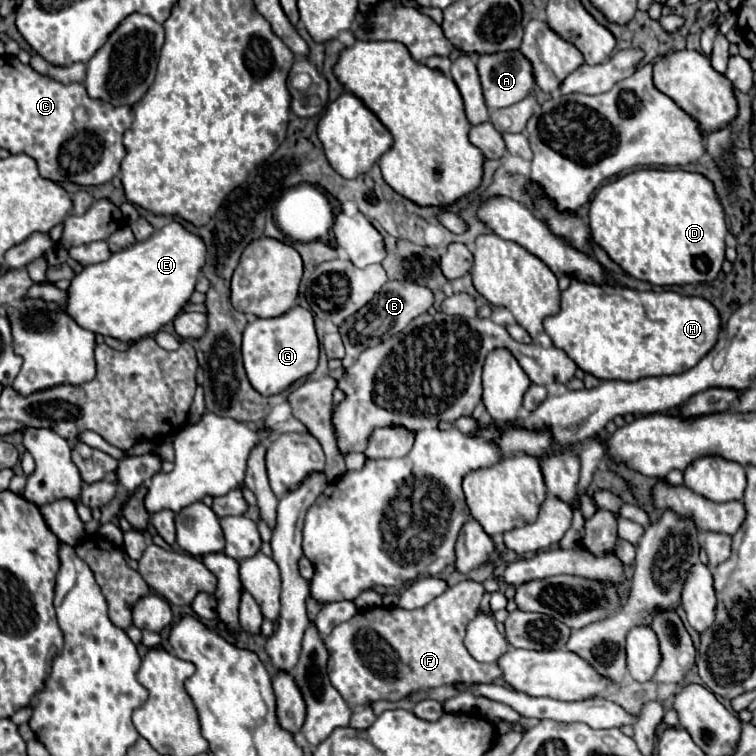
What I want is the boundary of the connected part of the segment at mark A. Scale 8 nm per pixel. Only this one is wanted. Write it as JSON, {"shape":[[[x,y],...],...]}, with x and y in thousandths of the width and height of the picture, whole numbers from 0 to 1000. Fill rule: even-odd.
{"shape":[[[687,66],[639,71],[631,79],[631,93],[647,143],[671,143],[705,122],[705,90]]]}

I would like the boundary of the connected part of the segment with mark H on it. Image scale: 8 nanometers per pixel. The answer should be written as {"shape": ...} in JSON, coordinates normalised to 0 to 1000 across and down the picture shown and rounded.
{"shape":[[[755,370],[753,381],[742,386],[742,413],[718,423],[718,434],[737,460],[742,460],[771,492],[792,503],[840,505],[858,497],[901,495],[917,487],[948,452],[951,413],[943,402],[922,392],[901,392],[888,384],[845,386],[829,378],[776,376]]]}

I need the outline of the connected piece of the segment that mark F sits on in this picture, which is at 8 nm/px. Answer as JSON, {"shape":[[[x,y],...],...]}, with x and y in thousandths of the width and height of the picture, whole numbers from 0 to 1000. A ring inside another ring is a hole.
{"shape":[[[607,770],[591,778],[589,786],[575,791],[560,804],[552,807],[533,807],[533,804],[485,804],[472,810],[464,820],[443,828],[427,847],[435,860],[435,878],[433,892],[438,905],[448,913],[454,926],[462,937],[485,934],[496,926],[517,926],[528,929],[530,923],[541,921],[552,913],[567,913],[578,907],[604,907],[604,905],[649,905],[652,899],[663,897],[663,886],[657,878],[639,878],[631,876],[615,857],[615,828],[631,812],[639,791],[639,775],[631,770]]]}

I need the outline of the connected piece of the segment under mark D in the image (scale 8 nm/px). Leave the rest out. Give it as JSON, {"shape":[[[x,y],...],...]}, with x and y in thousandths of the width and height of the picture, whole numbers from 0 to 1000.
{"shape":[[[840,225],[800,243],[782,265],[779,299],[784,317],[837,368],[872,378],[888,376],[925,376],[943,373],[954,360],[959,344],[959,315],[964,302],[959,296],[956,272],[946,257],[938,235],[909,225]]]}

